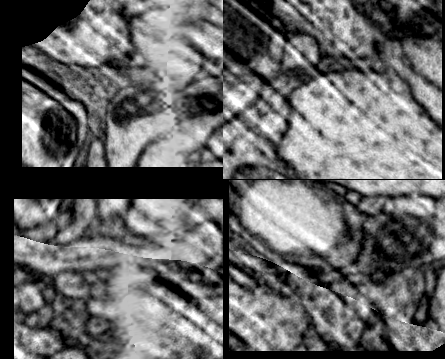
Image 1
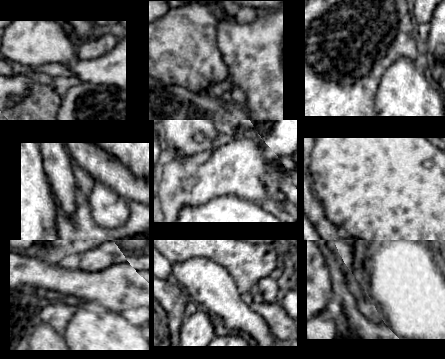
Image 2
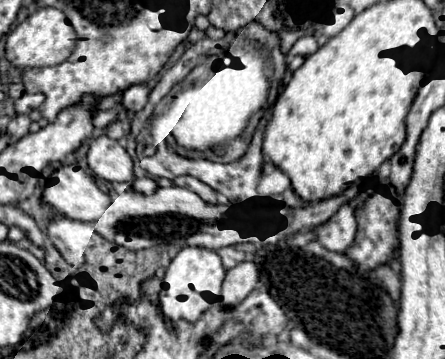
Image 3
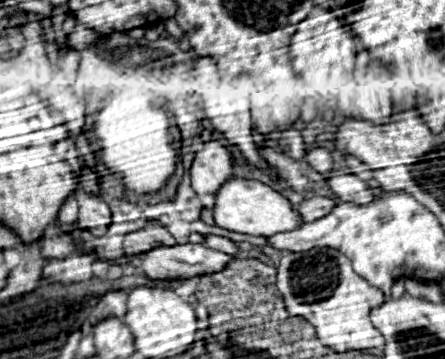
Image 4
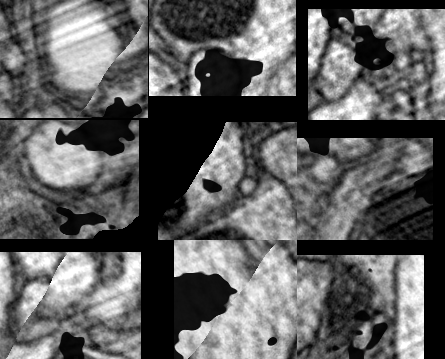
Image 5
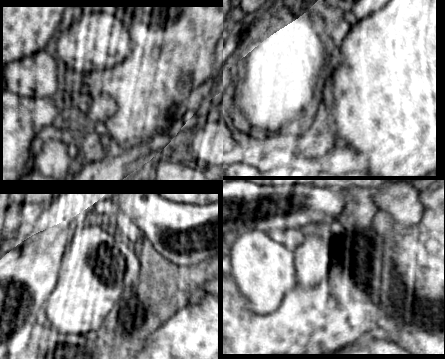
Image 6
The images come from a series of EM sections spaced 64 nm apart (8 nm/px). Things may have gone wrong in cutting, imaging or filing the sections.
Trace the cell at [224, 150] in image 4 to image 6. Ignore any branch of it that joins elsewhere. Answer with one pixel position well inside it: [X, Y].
[217, 145]

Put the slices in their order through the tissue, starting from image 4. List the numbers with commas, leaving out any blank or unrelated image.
4, 2, 5, 3, 1, 6

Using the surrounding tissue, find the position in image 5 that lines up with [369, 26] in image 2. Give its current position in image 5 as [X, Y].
[192, 11]

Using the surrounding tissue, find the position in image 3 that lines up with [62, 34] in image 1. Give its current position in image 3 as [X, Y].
[111, 338]

